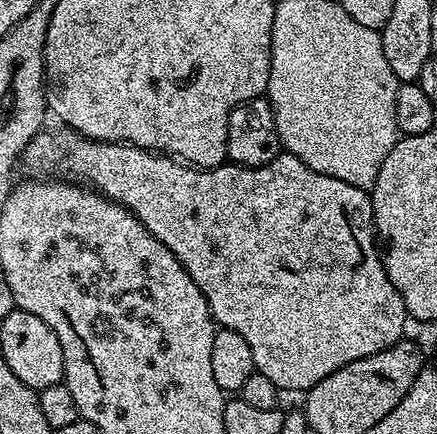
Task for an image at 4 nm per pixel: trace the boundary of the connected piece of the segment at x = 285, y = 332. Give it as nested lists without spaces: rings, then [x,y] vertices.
[[[59,128],[60,130],[41,129],[39,134],[30,140],[30,144],[24,149],[22,166],[29,170],[32,176],[55,176],[65,182],[83,184],[110,198],[112,201],[124,206],[146,229],[190,272],[190,280],[202,288],[202,296],[206,296],[206,304],[212,313],[212,321],[217,327],[233,330],[250,344],[250,356],[254,356],[256,365],[255,373],[266,376],[276,385],[281,392],[287,390],[301,390],[307,392],[314,384],[326,380],[330,372],[338,372],[346,364],[354,360],[362,360],[366,356],[374,356],[386,348],[390,348],[396,342],[403,339],[403,320],[408,317],[408,310],[404,306],[402,296],[390,284],[390,276],[386,276],[381,251],[378,249],[378,238],[374,233],[372,220],[372,200],[369,191],[358,188],[354,184],[346,184],[346,180],[338,180],[334,176],[322,176],[322,172],[314,172],[302,160],[298,160],[293,154],[281,152],[270,164],[265,166],[237,166],[225,164],[211,168],[197,168],[189,166],[171,156],[165,156],[159,152],[143,150],[137,146],[130,146],[122,142],[93,142],[92,139],[82,136],[77,130]]]

